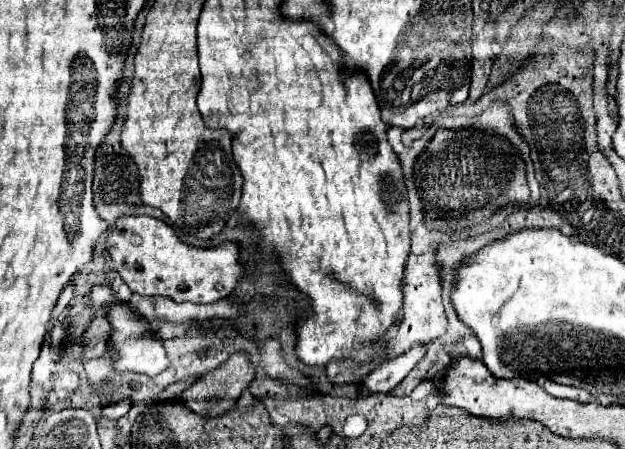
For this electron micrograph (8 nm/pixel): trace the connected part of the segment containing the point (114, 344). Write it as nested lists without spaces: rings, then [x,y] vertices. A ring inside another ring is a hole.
[[[95,286],[91,290],[91,304],[93,306],[109,306],[111,304],[111,326],[113,326],[113,338],[109,342],[109,352],[115,352],[115,368],[121,372],[143,372],[147,376],[157,376],[159,372],[163,372],[169,366],[169,360],[165,356],[165,348],[161,344],[161,340],[157,338],[157,334],[153,334],[147,326],[145,320],[137,318],[135,314],[131,314],[125,306],[119,304],[119,300],[111,294],[111,290],[107,286]]]

